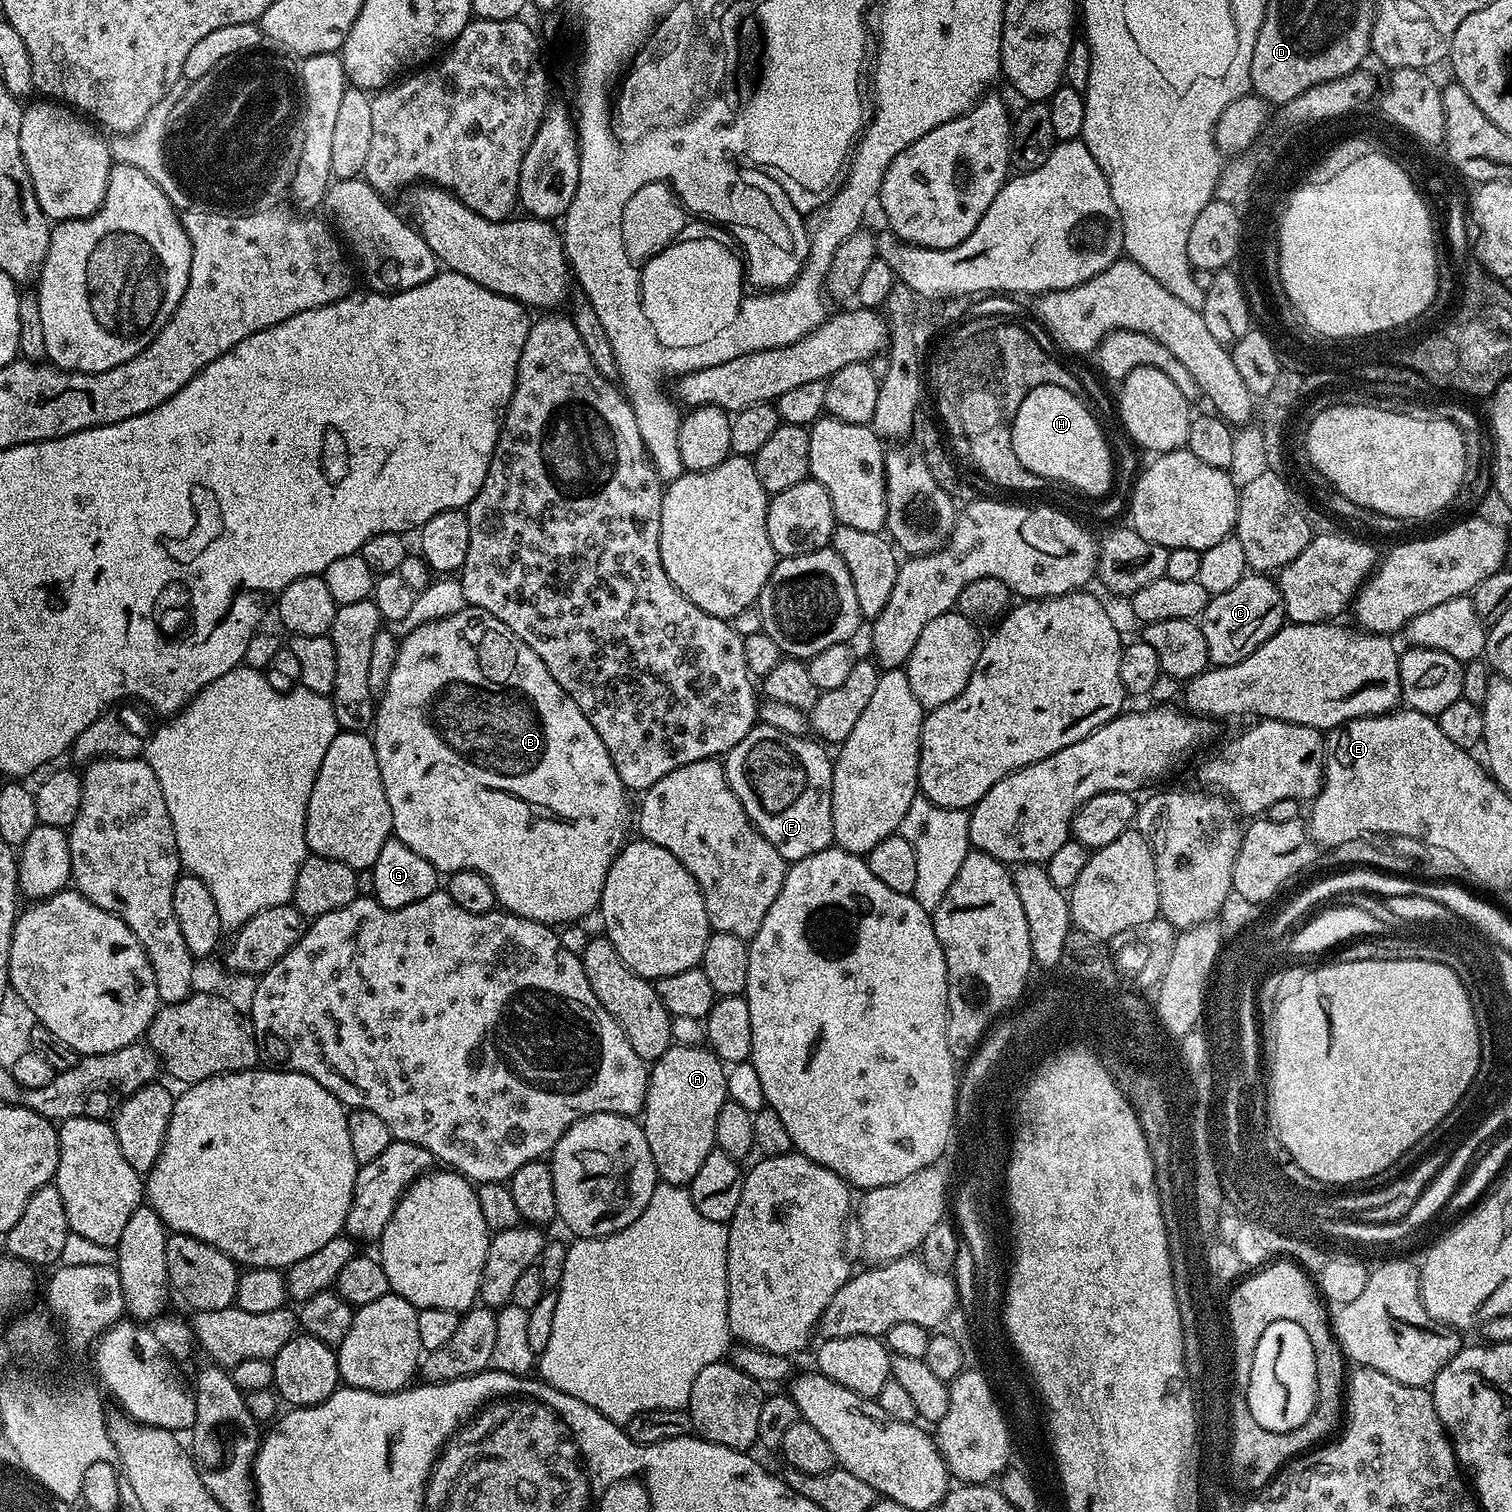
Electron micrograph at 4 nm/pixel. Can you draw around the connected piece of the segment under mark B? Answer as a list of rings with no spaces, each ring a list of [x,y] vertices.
[[[465,606],[462,610],[458,610],[458,614],[450,614],[441,620],[431,620],[425,624],[420,624],[414,631],[407,633],[400,640],[398,658],[394,658],[394,670],[390,672],[390,682],[386,682],[386,690],[378,698],[376,719],[372,722],[370,739],[374,746],[374,754],[378,758],[378,774],[382,774],[382,786],[386,790],[386,802],[390,802],[392,830],[395,839],[401,840],[406,846],[410,846],[410,850],[414,850],[414,854],[422,854],[422,858],[426,858],[426,862],[430,862],[430,866],[434,866],[437,873],[451,874],[462,870],[474,870],[486,877],[490,886],[494,886],[496,903],[503,911],[511,912],[513,916],[521,916],[539,924],[549,926],[572,924],[575,920],[590,915],[591,912],[593,915],[599,909],[602,890],[606,886],[606,874],[610,870],[610,866],[616,861],[620,849],[626,843],[624,835],[628,832],[629,793],[625,789],[622,778],[618,778],[618,770],[614,770],[614,762],[610,758],[602,738],[598,738],[598,730],[594,730],[594,726],[590,726],[586,714],[582,714],[582,710],[578,710],[574,698],[570,698],[570,694],[566,694],[566,690],[562,690],[562,686],[558,686],[558,682],[550,674],[550,670],[546,670],[542,658],[538,658],[538,654],[534,654],[534,650],[530,650],[530,646],[526,646],[526,642],[522,642],[522,638],[518,638],[518,634],[514,634],[514,630],[510,630],[510,626],[506,626],[506,622],[498,622],[498,618],[494,618],[494,614],[481,608]]]

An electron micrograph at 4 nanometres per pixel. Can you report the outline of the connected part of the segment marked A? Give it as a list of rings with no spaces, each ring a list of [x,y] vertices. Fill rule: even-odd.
[[[673,1043],[651,1065],[648,1074],[648,1096],[642,1109],[642,1127],[646,1142],[650,1142],[650,1154],[654,1154],[656,1175],[665,1184],[691,1185],[694,1174],[702,1166],[706,1154],[716,1147],[714,1122],[718,1122],[718,1110],[728,1099],[728,1074],[726,1065],[715,1052],[707,1047],[695,1048],[692,1044]]]

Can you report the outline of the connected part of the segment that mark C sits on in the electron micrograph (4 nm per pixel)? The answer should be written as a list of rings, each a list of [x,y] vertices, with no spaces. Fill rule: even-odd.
[[[1246,574],[1238,586],[1209,599],[1198,623],[1206,638],[1208,659],[1213,665],[1242,662],[1286,623],[1279,583],[1264,574]]]

